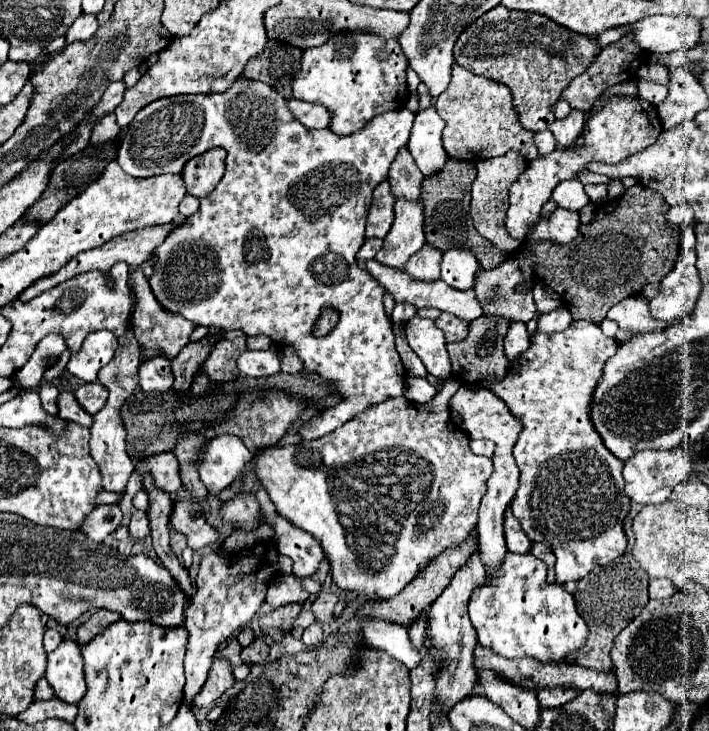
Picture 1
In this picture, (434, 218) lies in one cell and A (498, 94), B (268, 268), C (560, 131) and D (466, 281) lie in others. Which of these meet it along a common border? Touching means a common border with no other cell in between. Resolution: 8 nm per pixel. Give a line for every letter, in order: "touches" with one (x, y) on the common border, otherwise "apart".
A: touches (462, 160)
B: touches (438, 171)
C: apart
D: touches (466, 248)

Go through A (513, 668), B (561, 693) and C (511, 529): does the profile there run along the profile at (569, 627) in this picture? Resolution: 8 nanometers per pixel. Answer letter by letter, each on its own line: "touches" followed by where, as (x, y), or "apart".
A: touches (518, 657)
B: apart
C: touches (518, 553)

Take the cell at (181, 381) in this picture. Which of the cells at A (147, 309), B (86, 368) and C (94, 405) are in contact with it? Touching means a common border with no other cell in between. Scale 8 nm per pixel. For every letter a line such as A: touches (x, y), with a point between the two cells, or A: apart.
A: touches (180, 350)
B: apart
C: apart

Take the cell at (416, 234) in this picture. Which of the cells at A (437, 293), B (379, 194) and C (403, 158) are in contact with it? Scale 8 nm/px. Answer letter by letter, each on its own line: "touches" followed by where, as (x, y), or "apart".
A: touches (387, 264)
B: touches (392, 221)
C: touches (408, 198)

